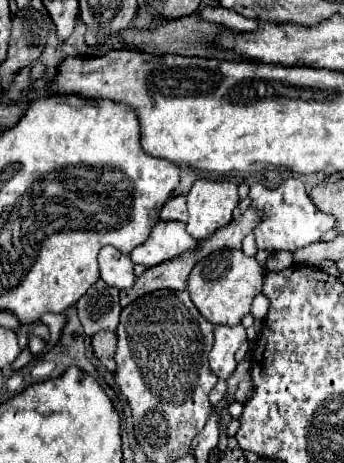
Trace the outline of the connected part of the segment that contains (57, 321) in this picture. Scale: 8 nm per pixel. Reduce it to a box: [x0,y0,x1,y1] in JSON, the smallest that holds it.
[40,313,66,335]

